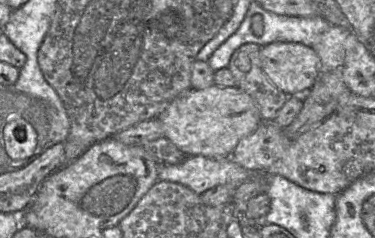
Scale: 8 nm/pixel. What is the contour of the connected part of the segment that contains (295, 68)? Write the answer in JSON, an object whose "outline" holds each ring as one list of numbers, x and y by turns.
{"outline":[[273,42,261,46,260,60,272,83,289,96,306,94,321,74,317,53,301,43]]}

